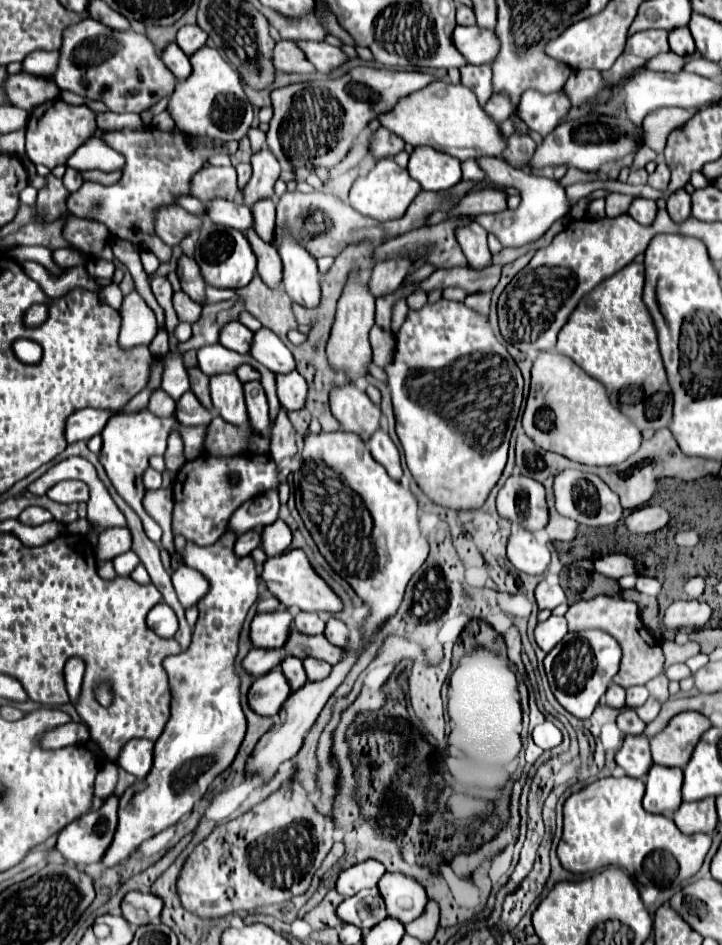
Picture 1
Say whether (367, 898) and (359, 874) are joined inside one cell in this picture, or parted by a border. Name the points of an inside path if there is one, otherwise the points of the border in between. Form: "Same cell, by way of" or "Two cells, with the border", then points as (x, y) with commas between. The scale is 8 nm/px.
Two cells, with the border (344, 898), (353, 897), (362, 889), (377, 887)

